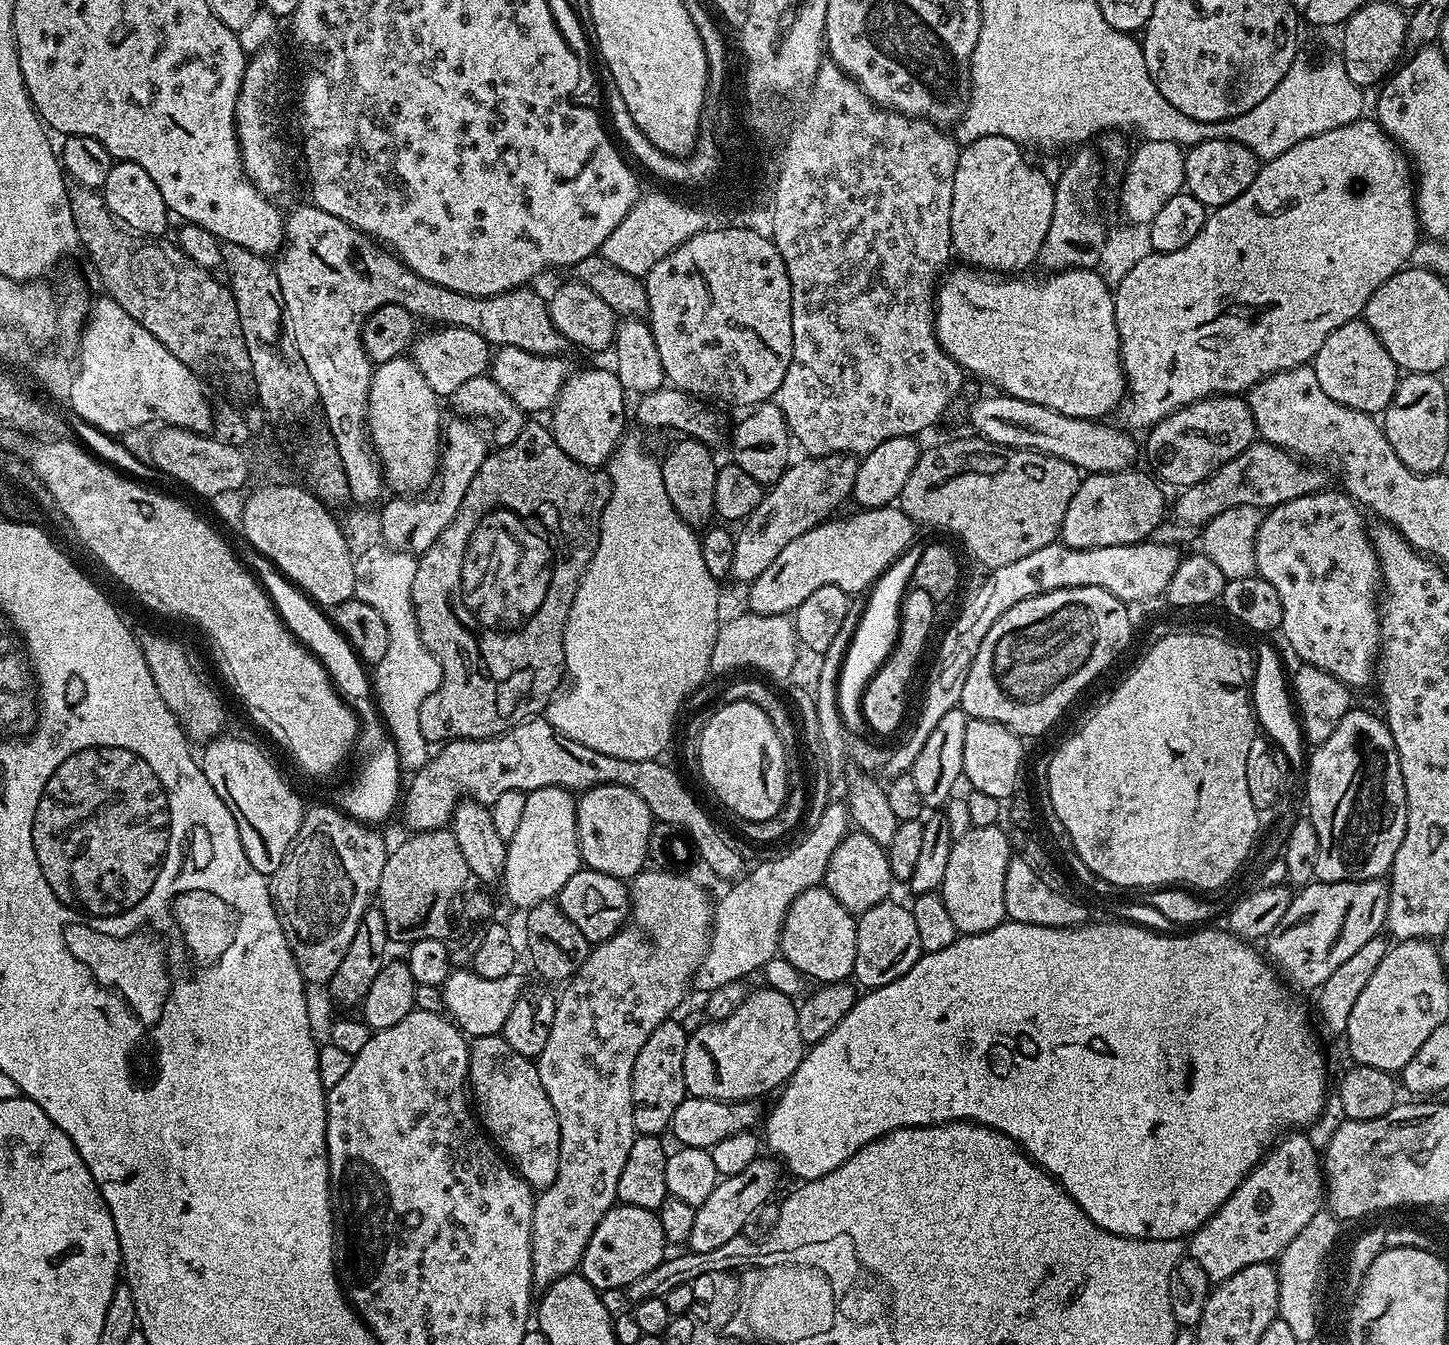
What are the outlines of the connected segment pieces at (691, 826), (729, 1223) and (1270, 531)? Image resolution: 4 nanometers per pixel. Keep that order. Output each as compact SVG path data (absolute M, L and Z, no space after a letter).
M529 718L520 721L518 726L507 729L501 736L485 736L483 738L452 738L440 753L433 755L428 763L415 769L412 781L407 781L406 791L402 796L402 812L404 824L409 833L429 832L435 828L445 827L451 821L452 812L463 796L489 806L506 794L506 790L518 790L522 793L533 792L542 786L558 786L576 794L583 794L594 786L626 786L626 790L634 790L638 798L650 806L653 821L678 826L690 834L692 843L696 845L699 859L716 876L732 882L745 871L746 865L740 857L740 852L716 829L714 821L708 817L708 812L692 797L690 789L684 785L684 780L672 768L663 764L663 759L635 760L634 758L613 758L610 754L598 754L598 750L590 750L590 746L582 746L582 742L574 742L574 738L566 738L547 718Z
M758 1158L746 1166L739 1174L726 1176L717 1180L714 1190L710 1190L710 1198L696 1207L694 1226L690 1229L690 1238L686 1248L689 1253L710 1255L726 1242L739 1237L747 1226L748 1219L767 1202L776 1188L776 1179L782 1176L782 1168L775 1159Z
M1347 491L1314 492L1306 494L1302 498L1294 498L1290 502L1282 502L1277 508L1269 508L1263 513L1260 521L1260 529L1256 535L1256 572L1263 580L1270 582L1274 586L1274 591L1278 593L1278 598L1282 601L1282 622L1279 631L1284 632L1290 647L1296 651L1297 661L1305 664L1312 664L1318 670L1326 670L1326 674L1334 674L1343 684L1347 684L1349 689L1364 688L1368 683L1373 683L1374 673L1378 668L1378 657L1380 655L1380 609L1378 607L1378 589L1382 584L1380 575L1380 559L1376 557L1376 551L1372 545L1372 537L1369 529L1364 528L1365 513L1361 511L1355 500L1348 495Z

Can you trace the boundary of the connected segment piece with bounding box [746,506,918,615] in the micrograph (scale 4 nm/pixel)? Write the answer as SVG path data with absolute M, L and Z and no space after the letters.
M889 506L886 508L865 508L856 510L853 516L848 516L845 520L836 520L837 518L829 518L823 524L814 526L814 530L806 530L806 534L801 534L799 538L794 538L794 542L789 542L787 546L782 546L782 550L778 554L778 558L774 558L774 562L770 562L770 566L766 566L766 570L762 570L762 574L758 574L758 578L747 585L748 602L747 611L754 615L785 615L795 613L798 606L802 606L802 602L806 602L806 598L810 598L810 594L814 594L814 590L822 590L822 586L838 586L838 590L849 594L864 594L869 591L871 585L879 580L880 575L892 565L900 555L908 548L913 547L914 540L912 535L918 531L917 525L910 517L903 512L898 506Z

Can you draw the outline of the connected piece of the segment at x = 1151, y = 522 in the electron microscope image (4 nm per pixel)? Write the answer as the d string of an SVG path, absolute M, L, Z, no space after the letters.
M1136 471L1085 475L1074 498L1070 498L1070 506L1066 506L1066 518L1060 527L1059 539L1071 548L1145 543L1151 537L1148 535L1164 520L1165 489L1147 471Z

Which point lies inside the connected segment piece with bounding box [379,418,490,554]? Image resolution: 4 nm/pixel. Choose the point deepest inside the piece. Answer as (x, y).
(411, 525)

